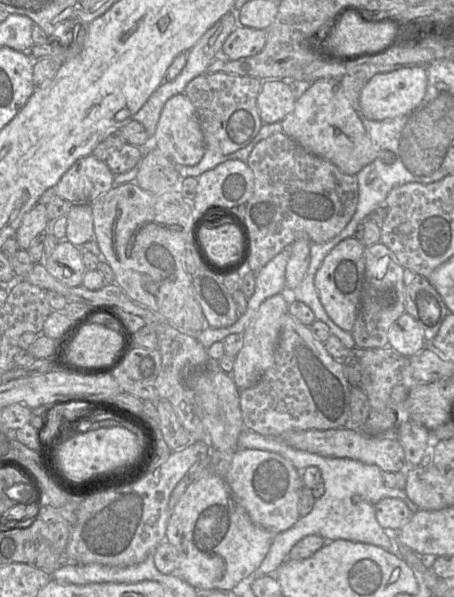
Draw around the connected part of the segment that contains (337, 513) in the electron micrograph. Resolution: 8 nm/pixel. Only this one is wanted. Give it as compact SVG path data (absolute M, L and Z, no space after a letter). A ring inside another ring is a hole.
M246 429L238 436L237 449L257 449L278 453L289 460L300 472L309 466L316 466L321 471L325 486L324 494L315 499L314 506L309 514L300 517L289 529L274 535L266 557L252 573L254 579L265 575L274 575L277 569L288 559L292 547L308 535L319 535L326 541L344 539L362 542L391 551L390 533L397 531L385 530L380 526L375 514L375 505L383 498L398 498L403 500L413 513L419 510L405 492L406 469L395 473L397 486L396 488L389 488L383 482L383 471L375 464L365 464L349 458L320 456L290 447L280 439L263 436Z

